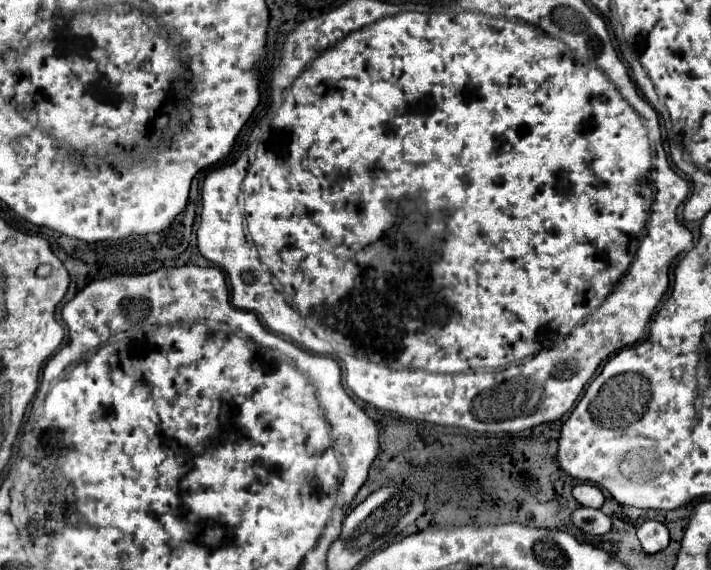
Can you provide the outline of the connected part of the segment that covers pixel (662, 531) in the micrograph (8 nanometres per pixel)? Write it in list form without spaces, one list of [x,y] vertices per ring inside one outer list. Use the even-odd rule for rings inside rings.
[[[644,521],[638,527],[638,539],[646,553],[658,553],[658,551],[666,549],[670,543],[668,529],[660,521]]]

